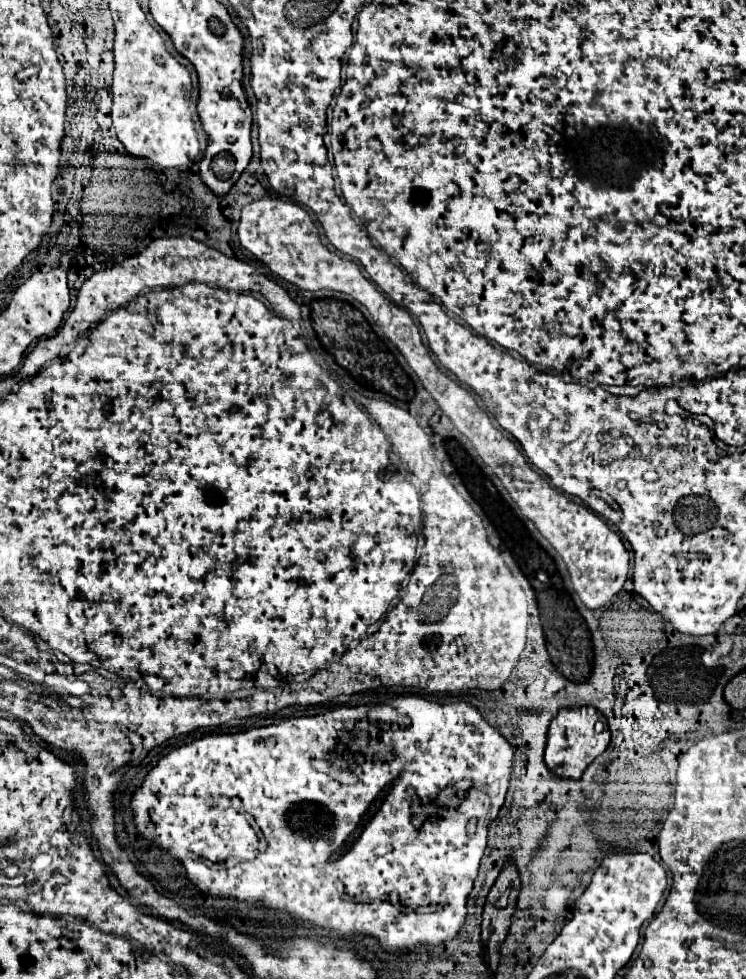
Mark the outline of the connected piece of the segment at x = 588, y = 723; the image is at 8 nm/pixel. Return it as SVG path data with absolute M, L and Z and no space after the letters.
M576 708L576 710L560 710L560 714L552 720L548 730L548 742L544 752L546 766L564 780L580 780L582 772L592 764L596 756L600 756L610 742L610 730L606 718L594 708Z

